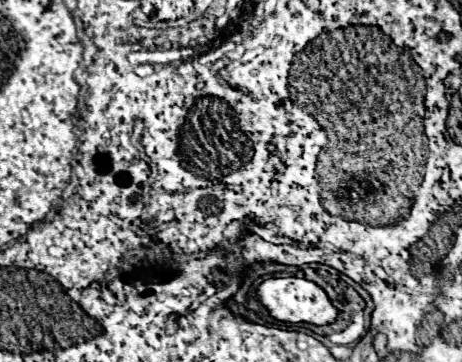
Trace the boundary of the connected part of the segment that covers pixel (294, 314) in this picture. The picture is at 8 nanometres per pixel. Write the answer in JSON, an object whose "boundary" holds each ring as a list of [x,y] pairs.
{"boundary":[[[272,277],[262,281],[256,287],[256,299],[260,305],[266,307],[270,319],[280,321],[280,323],[310,323],[316,327],[324,327],[336,321],[338,309],[332,305],[328,299],[326,291],[318,287],[316,283],[300,277]]]}

